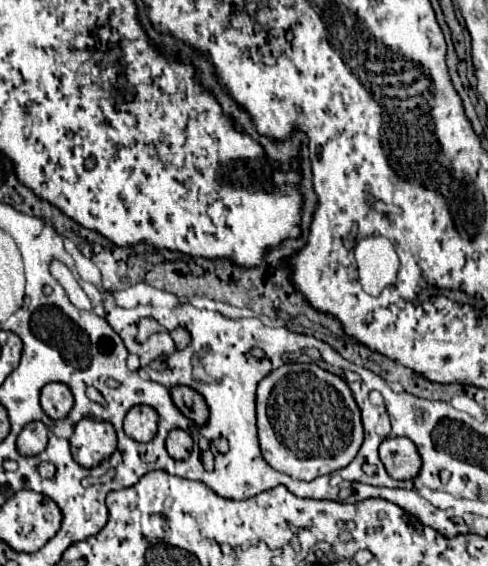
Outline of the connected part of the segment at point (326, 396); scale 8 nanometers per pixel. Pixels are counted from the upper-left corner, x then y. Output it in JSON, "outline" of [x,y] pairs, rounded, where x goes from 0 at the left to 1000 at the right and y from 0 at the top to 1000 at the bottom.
{"outline":[[[584,641],[580,648],[539,666],[527,680],[523,730],[539,811],[547,814],[547,822],[596,839],[600,846],[641,850],[654,839],[674,839],[691,829],[711,825],[727,811],[744,783],[740,726],[723,705],[719,687],[711,684],[707,670],[658,652],[645,641]]]}

